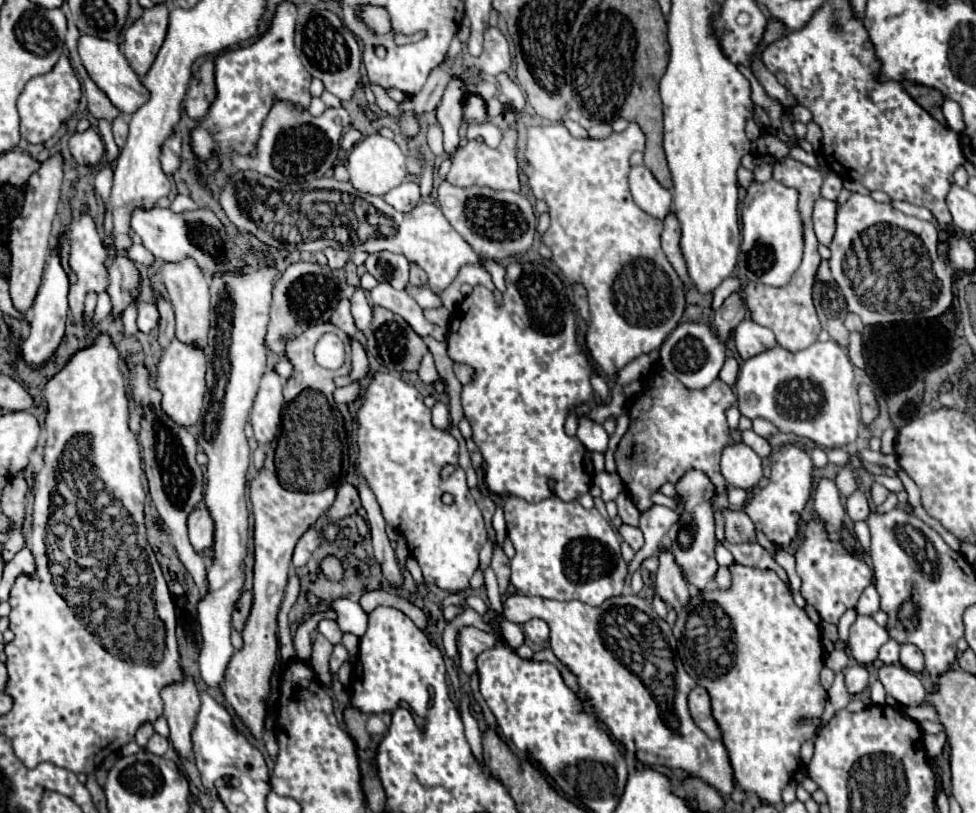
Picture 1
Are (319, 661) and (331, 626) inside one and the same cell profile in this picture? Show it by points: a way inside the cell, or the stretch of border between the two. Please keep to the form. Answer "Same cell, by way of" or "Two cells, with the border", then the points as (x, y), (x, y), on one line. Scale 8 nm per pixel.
Two cells, with the border (318, 632), (321, 632), (335, 647)

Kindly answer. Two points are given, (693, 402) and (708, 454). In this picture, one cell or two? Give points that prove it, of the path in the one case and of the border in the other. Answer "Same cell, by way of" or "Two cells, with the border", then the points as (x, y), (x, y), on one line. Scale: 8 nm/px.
Same cell, by way of (698, 415), (706, 448)

